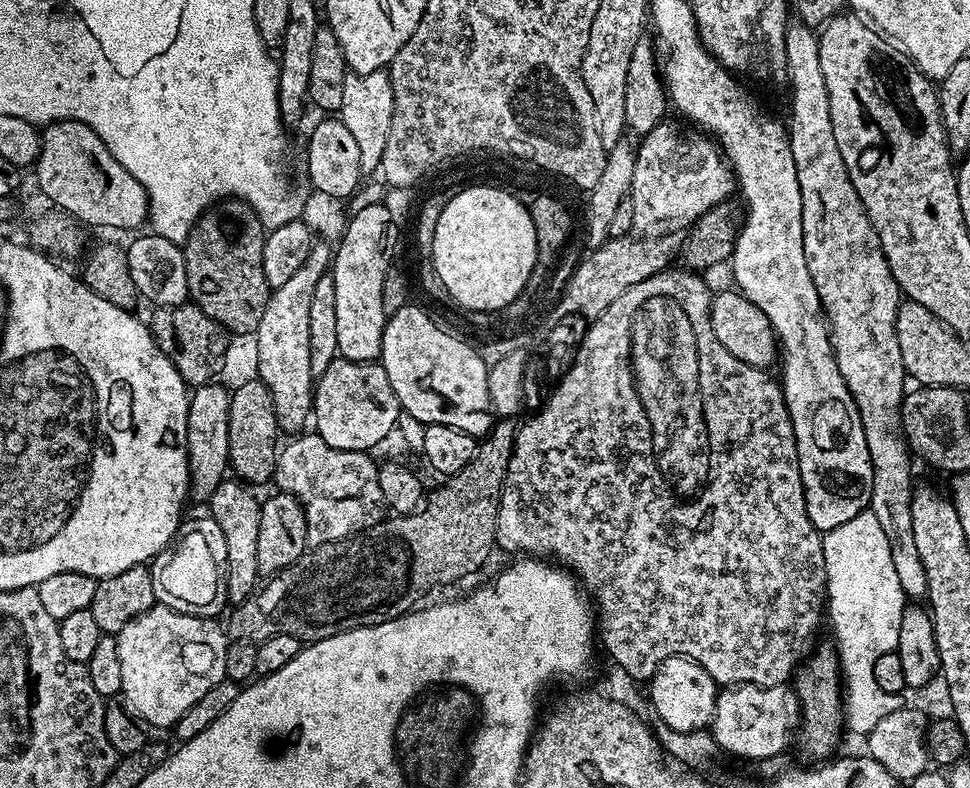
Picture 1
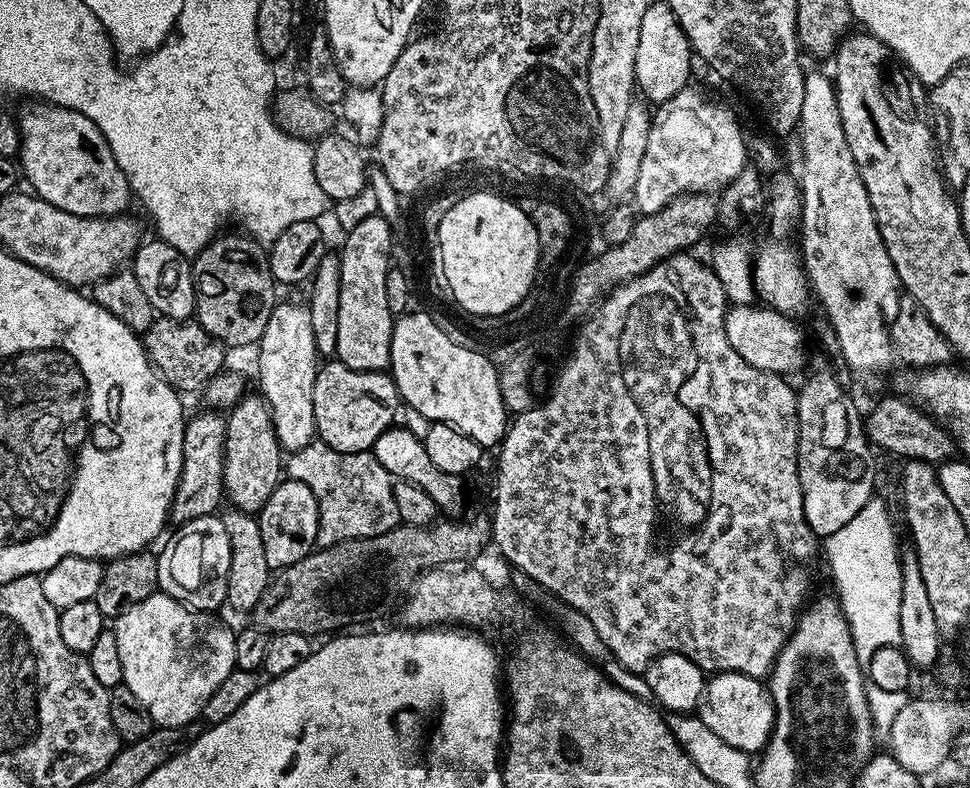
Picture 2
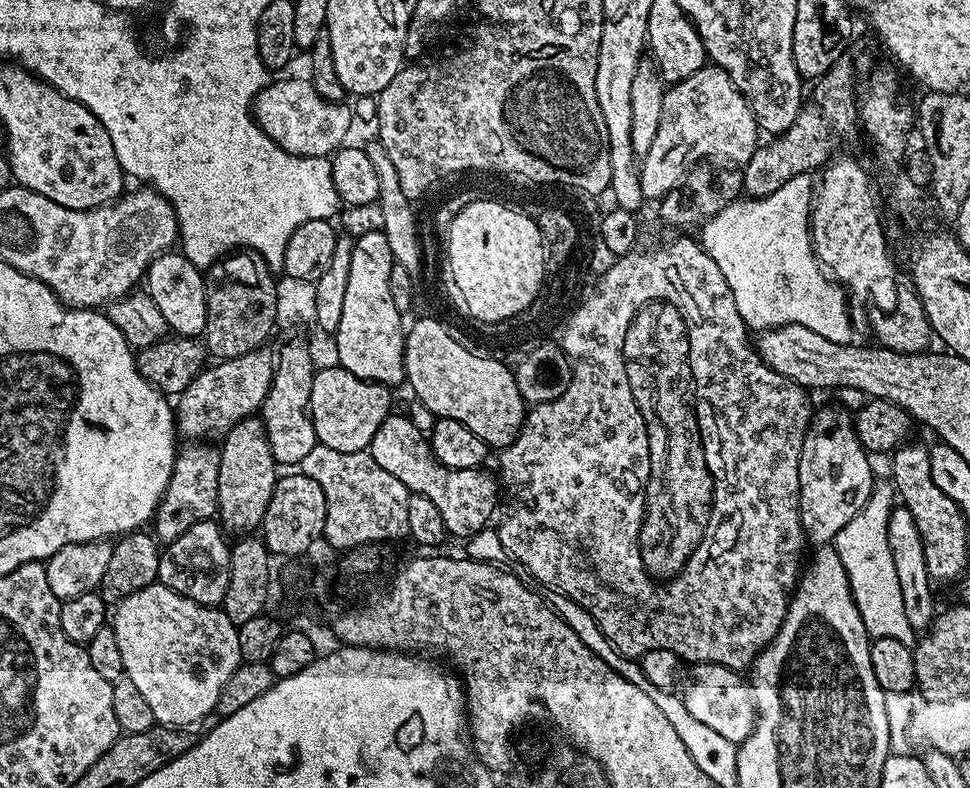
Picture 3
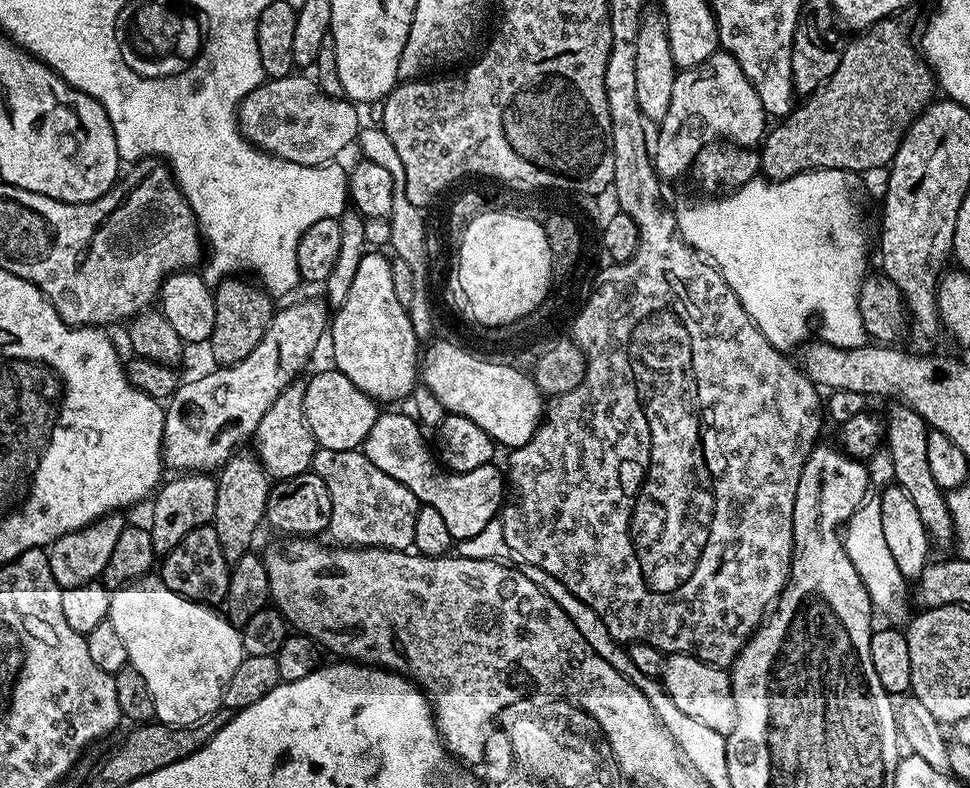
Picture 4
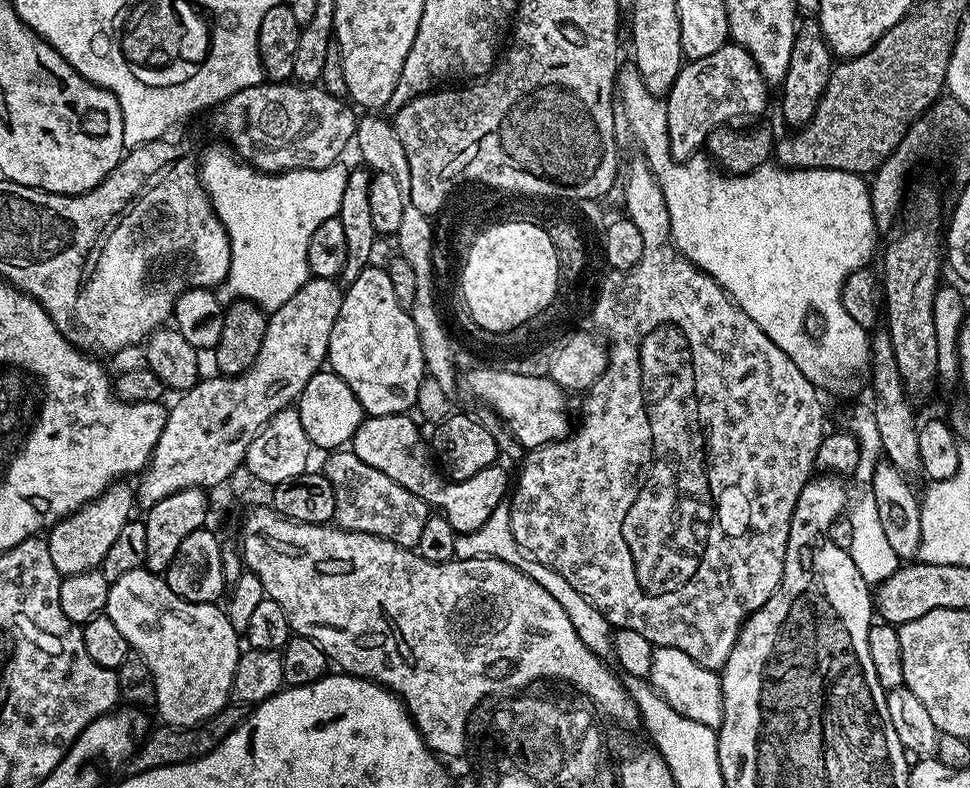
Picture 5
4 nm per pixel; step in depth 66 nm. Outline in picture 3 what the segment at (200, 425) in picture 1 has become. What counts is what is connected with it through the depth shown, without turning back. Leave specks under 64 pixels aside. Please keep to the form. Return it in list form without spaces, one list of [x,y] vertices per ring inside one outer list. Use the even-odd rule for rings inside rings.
[[[188,442],[179,451],[170,482],[156,507],[154,517],[154,535],[161,545],[174,543],[190,526],[198,526],[198,522],[213,519],[217,515],[218,506],[218,462],[220,453],[208,442]]]

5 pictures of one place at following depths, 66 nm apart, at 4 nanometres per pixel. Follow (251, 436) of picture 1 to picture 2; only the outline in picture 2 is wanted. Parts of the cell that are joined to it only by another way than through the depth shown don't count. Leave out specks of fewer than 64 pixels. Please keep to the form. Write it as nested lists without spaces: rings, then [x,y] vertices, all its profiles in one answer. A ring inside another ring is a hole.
[[[245,394],[226,416],[224,443],[224,495],[231,507],[259,514],[266,498],[274,494],[282,479],[282,449],[274,434],[274,422],[263,396]]]

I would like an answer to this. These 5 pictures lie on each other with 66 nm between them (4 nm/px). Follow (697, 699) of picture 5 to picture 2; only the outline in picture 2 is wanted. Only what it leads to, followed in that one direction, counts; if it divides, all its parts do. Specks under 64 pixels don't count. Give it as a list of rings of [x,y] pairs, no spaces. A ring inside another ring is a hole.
[[[718,672],[707,677],[704,686],[704,699],[698,715],[722,742],[749,754],[756,754],[768,742],[772,724],[776,720],[776,707],[768,689],[755,676],[737,672]]]

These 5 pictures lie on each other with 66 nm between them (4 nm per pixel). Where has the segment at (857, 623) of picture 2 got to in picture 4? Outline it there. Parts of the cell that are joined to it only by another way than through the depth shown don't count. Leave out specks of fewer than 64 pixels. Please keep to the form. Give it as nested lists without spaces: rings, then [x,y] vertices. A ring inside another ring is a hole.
[[[865,502],[857,508],[843,529],[842,543],[850,562],[854,562],[854,570],[858,570],[858,578],[862,578],[866,586],[873,607],[879,613],[881,611],[886,617],[892,619],[889,621],[893,623],[905,621],[909,615],[904,598],[906,581],[898,570],[898,565],[894,563],[889,548],[886,547],[886,537],[882,531],[882,510],[879,503]]]

